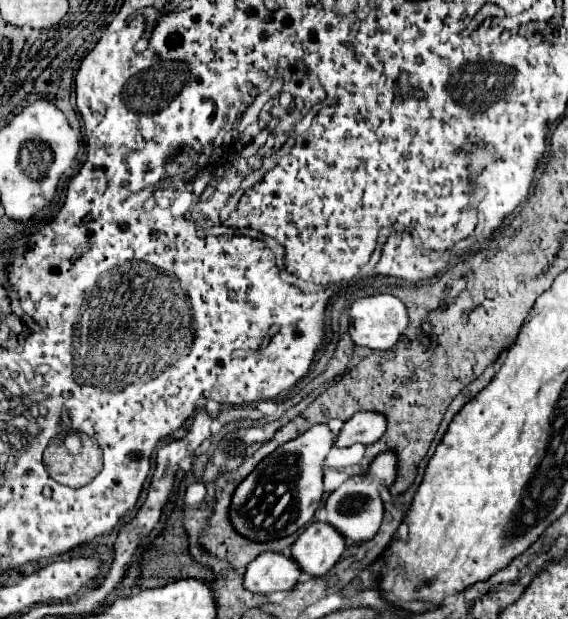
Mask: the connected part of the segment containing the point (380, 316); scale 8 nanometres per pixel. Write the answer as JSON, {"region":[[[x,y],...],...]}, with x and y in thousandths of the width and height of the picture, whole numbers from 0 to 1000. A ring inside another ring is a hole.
{"region":[[[680,473],[630,483],[630,486],[620,489],[620,499],[616,499],[616,541],[620,541],[620,551],[627,557],[651,561],[658,567],[694,564],[697,551],[708,544],[718,522],[722,522],[722,515],[718,515],[715,493],[701,480],[680,477]]]}

